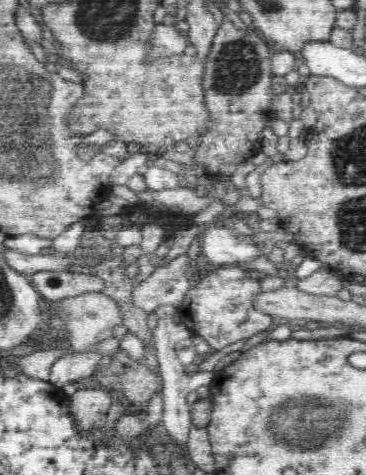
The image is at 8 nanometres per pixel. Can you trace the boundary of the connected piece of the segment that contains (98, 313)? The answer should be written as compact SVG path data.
M87 292L69 296L60 301L60 306L67 312L68 342L74 353L96 351L95 346L105 338L112 336L114 327L123 324L119 306L103 293Z

